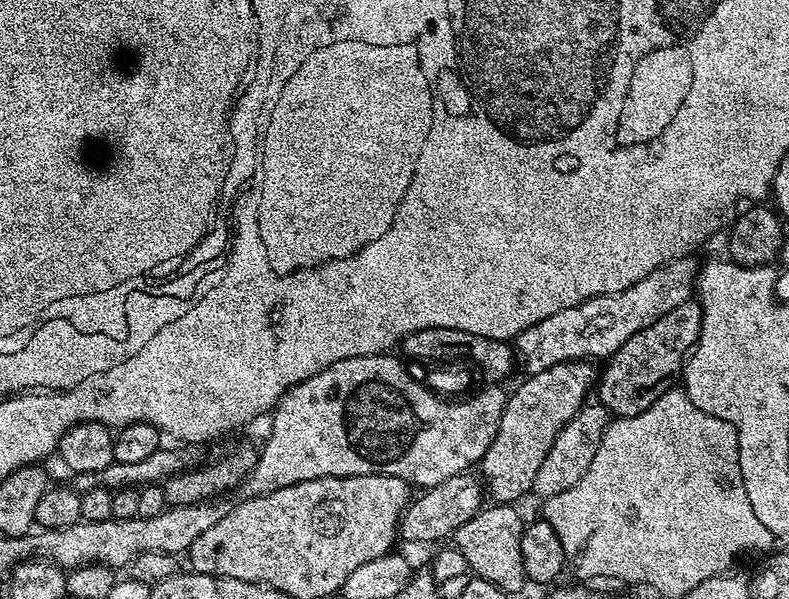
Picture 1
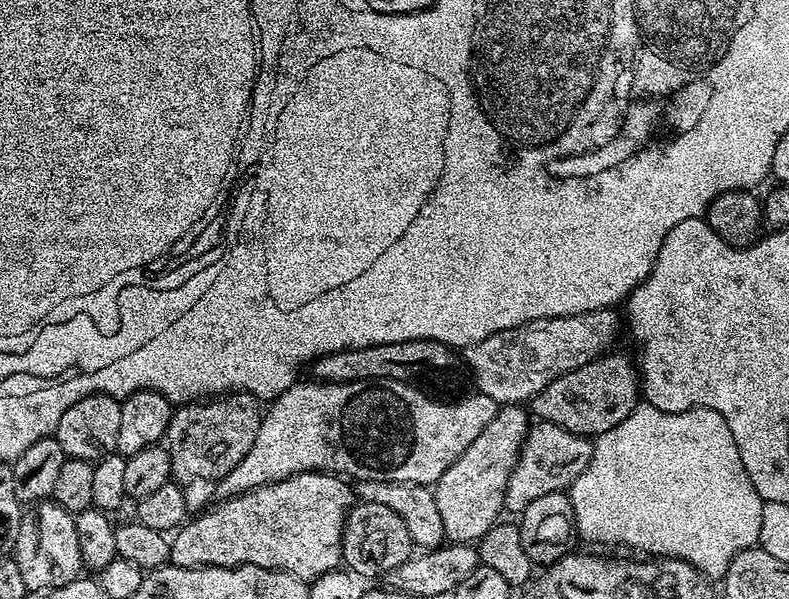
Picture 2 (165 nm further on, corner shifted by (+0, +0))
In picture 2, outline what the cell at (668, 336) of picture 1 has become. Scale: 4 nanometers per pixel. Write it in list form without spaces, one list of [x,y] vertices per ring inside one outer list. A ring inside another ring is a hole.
[[[615,352],[599,356],[596,360],[586,362],[586,366],[554,378],[550,386],[532,397],[531,415],[537,421],[545,420],[554,426],[562,426],[562,430],[570,430],[589,438],[601,436],[606,430],[614,430],[618,422],[630,418],[642,400],[640,377],[633,357],[631,360],[630,357]]]

